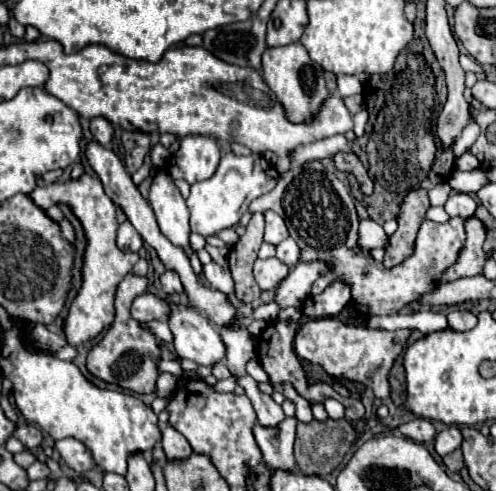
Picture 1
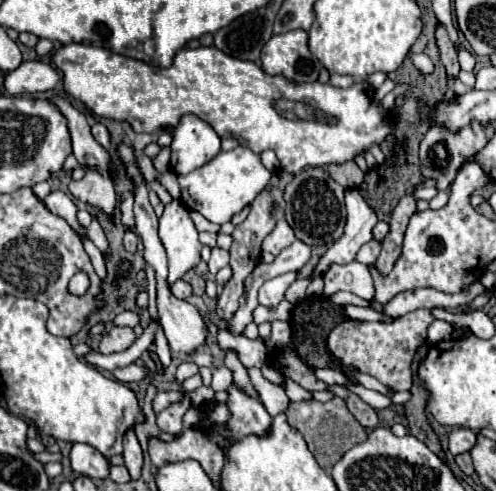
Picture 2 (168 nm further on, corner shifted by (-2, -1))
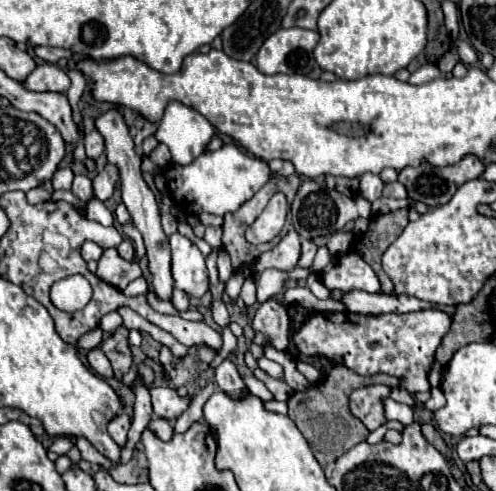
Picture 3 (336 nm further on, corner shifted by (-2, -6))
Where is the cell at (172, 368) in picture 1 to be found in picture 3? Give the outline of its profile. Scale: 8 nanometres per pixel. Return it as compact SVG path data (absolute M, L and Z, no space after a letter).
M91 349L91 351L87 353L87 361L89 361L89 365L91 365L101 377L113 377L111 363L109 363L109 359L105 357L105 353L101 353L99 349Z

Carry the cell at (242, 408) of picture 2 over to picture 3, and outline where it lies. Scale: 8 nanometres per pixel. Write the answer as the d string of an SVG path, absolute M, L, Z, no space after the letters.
M223 359L223 363L215 369L215 381L231 397L241 397L245 393L245 383L231 359Z

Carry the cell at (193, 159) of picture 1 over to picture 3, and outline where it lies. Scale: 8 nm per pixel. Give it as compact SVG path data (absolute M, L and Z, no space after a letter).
M171 101L157 125L155 137L169 147L175 163L189 165L205 151L213 133L213 125L199 111L179 101Z

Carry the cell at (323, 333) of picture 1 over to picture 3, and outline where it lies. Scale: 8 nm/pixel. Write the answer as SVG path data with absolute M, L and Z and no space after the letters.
M437 309L383 315L359 315L349 311L313 313L293 335L293 343L305 355L323 355L363 377L385 373L409 379L407 391L419 393L431 389L427 375L435 361L435 351L449 327L451 317Z

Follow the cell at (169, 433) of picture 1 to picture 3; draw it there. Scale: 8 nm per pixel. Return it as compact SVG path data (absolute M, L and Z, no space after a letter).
M149 387L149 393L153 403L153 413L169 421L177 419L191 403L191 397L179 397L177 391L171 387Z

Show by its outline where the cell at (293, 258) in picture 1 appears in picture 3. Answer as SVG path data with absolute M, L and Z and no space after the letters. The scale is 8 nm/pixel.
M303 241L303 251L301 251L301 259L299 259L299 267L311 267L315 253L317 253L317 245L313 241Z

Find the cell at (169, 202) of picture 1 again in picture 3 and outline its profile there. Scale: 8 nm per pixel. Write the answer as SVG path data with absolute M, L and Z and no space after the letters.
M173 233L169 237L169 241L171 241L171 273L173 273L175 287L177 289L183 289L191 297L203 297L205 291L209 289L209 277L207 277L205 257L195 247L195 243L191 243L187 237L183 237L179 233Z

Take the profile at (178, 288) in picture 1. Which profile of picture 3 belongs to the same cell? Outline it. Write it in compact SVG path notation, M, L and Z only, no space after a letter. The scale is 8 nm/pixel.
M173 289L173 295L171 295L171 303L177 311L187 311L189 309L189 295L185 291L179 291L179 289Z

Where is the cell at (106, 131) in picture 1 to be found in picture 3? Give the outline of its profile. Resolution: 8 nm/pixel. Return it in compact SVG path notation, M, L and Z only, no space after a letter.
M91 131L89 135L85 135L85 151L93 159L99 159L99 155L103 155L105 141L103 141L103 137L101 137L99 131Z

